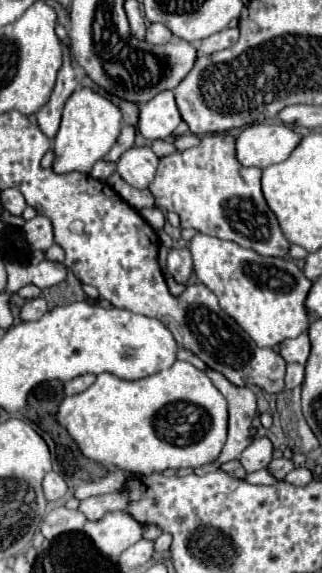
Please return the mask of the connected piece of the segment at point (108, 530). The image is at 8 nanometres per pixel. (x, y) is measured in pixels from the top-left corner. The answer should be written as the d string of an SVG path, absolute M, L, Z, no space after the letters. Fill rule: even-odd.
M115 511L107 513L101 521L87 521L83 531L91 537L101 555L117 557L141 539L143 525L131 519L131 515Z

